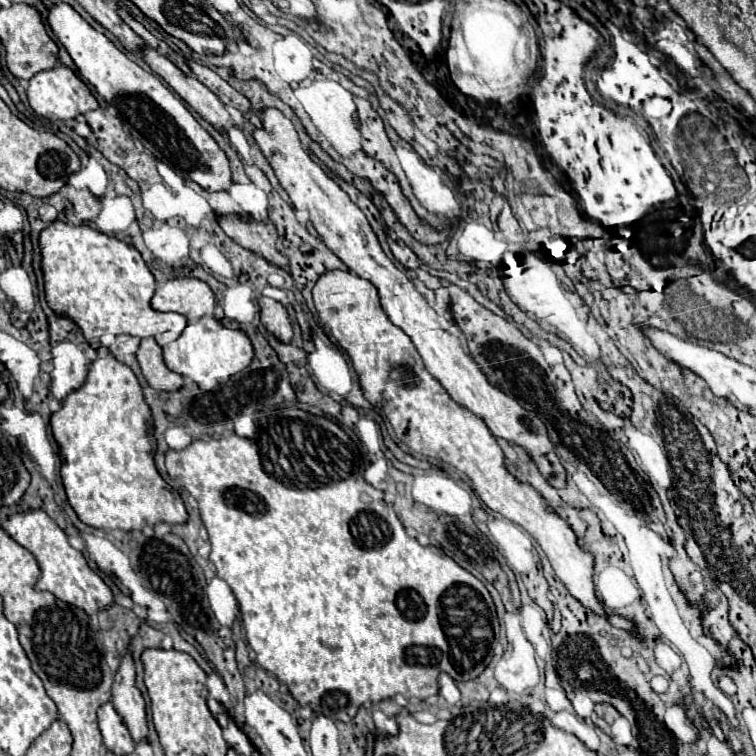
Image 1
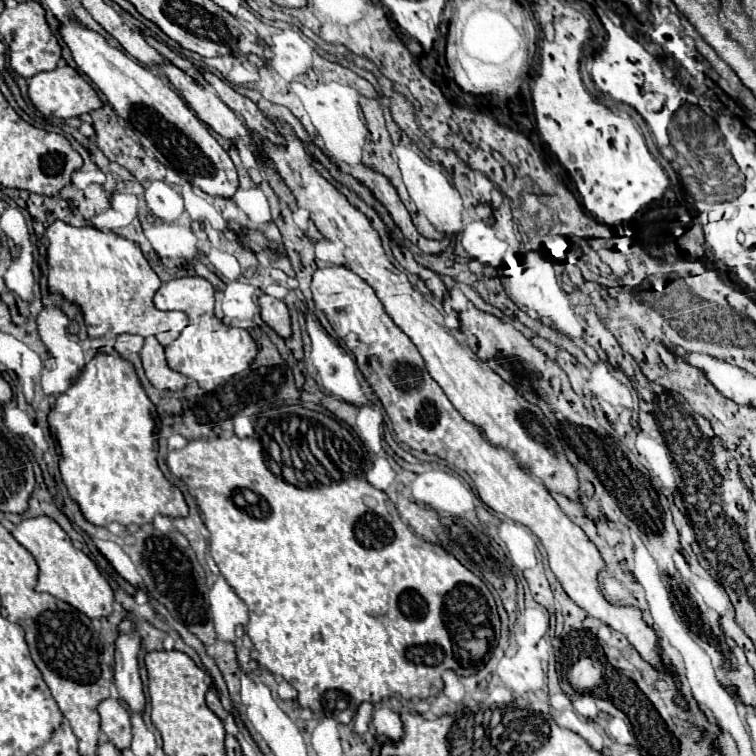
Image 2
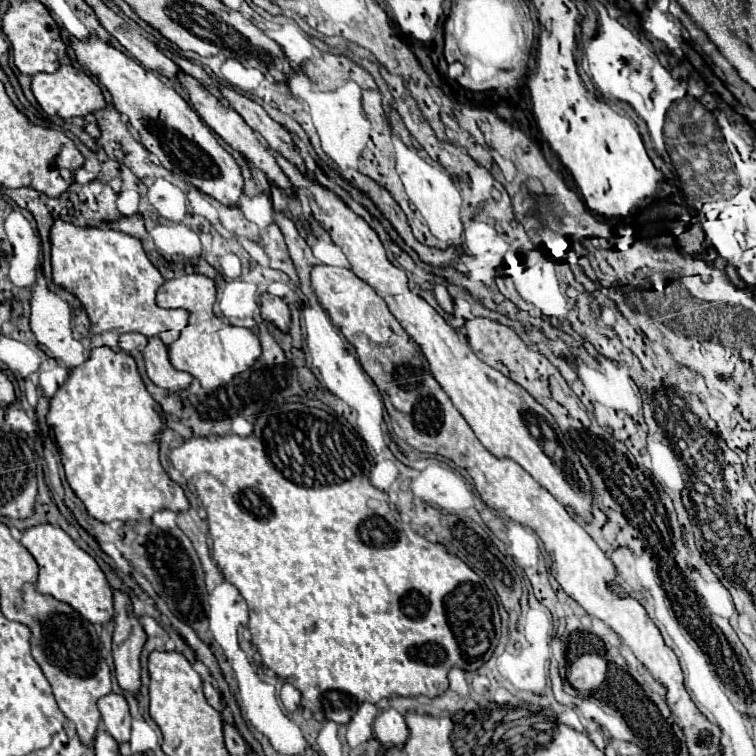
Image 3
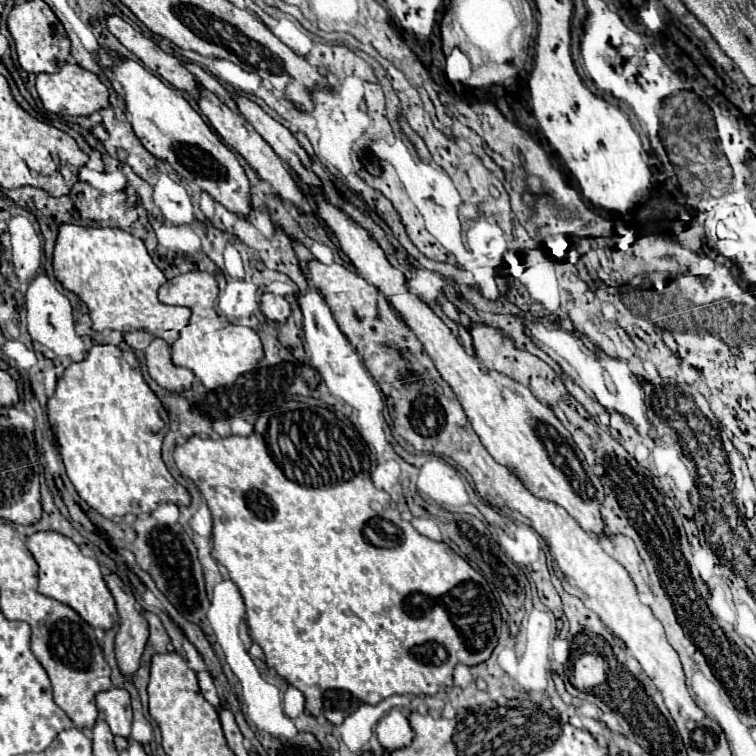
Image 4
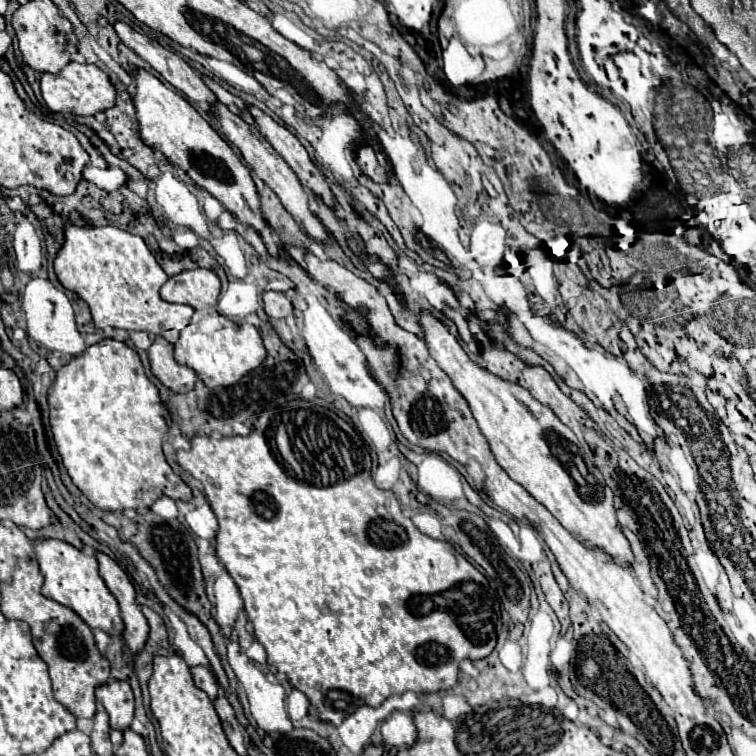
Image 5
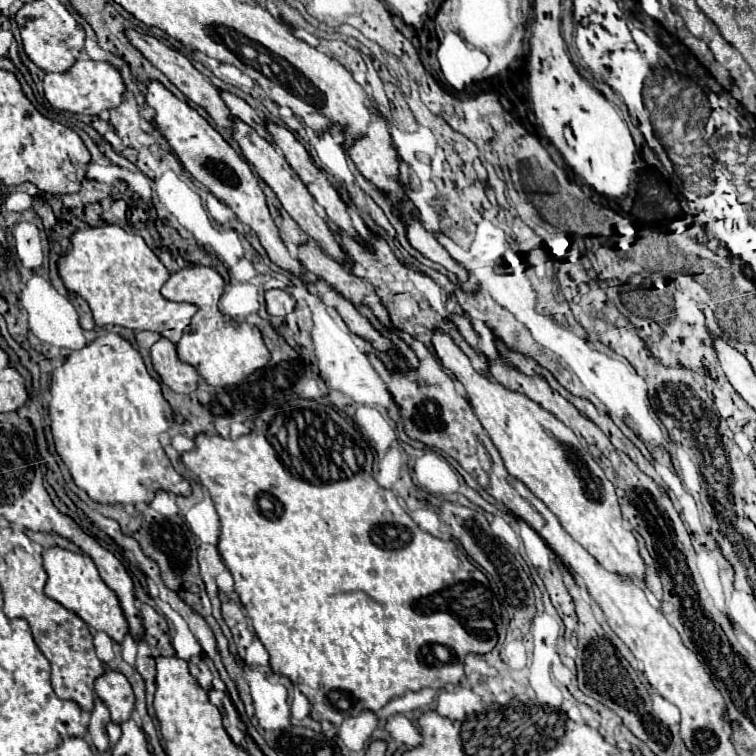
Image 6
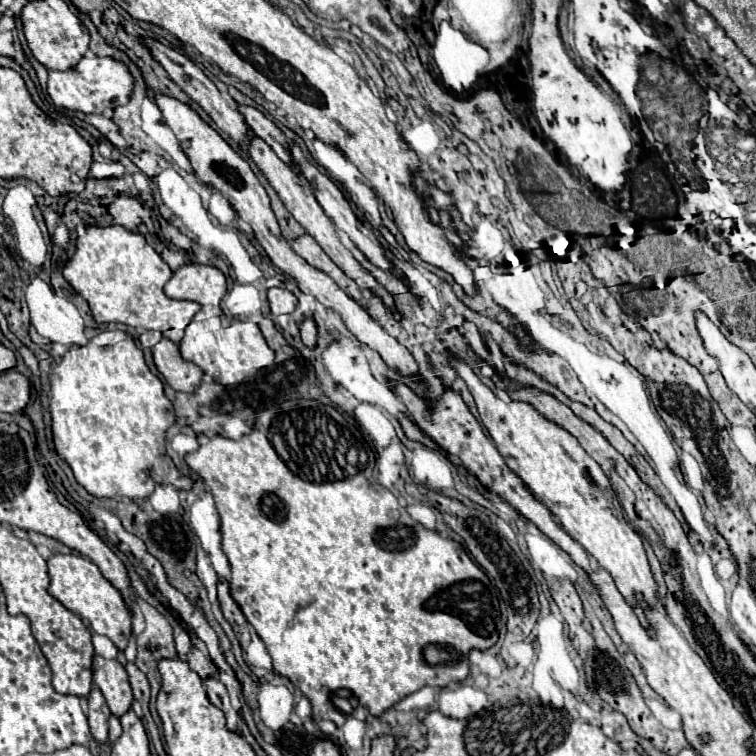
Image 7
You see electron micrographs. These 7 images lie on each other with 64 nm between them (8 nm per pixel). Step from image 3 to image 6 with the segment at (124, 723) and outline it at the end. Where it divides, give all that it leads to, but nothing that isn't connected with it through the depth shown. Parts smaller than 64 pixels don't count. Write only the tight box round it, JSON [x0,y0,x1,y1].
[94,670,134,724]

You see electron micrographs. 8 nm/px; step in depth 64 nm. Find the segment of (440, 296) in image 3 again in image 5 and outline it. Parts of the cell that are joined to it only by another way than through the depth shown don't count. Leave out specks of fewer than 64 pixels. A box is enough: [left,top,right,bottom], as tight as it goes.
[443,305,474,343]

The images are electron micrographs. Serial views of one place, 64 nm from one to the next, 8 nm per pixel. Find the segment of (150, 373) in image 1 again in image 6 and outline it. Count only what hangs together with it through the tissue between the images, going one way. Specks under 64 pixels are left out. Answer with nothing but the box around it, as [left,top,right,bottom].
[152,338,198,392]

